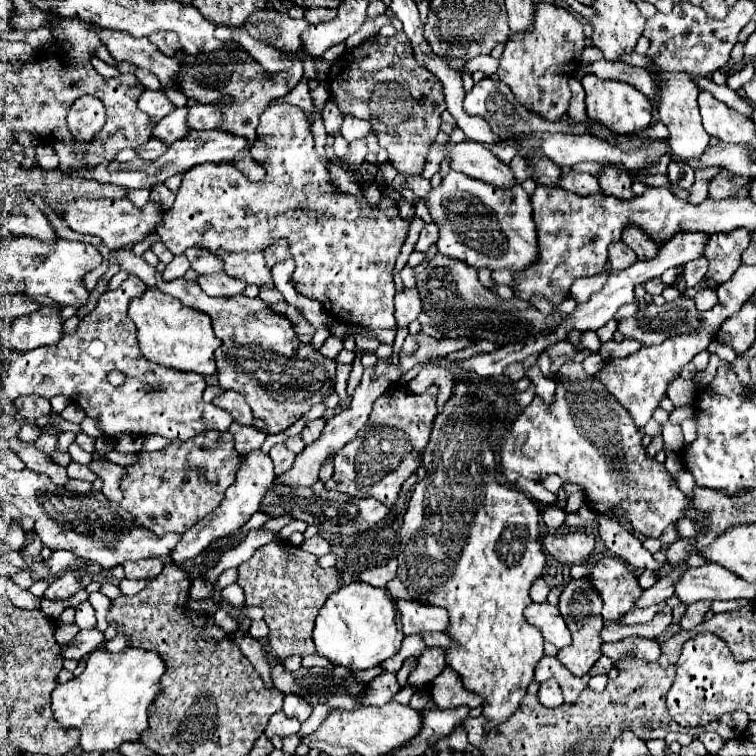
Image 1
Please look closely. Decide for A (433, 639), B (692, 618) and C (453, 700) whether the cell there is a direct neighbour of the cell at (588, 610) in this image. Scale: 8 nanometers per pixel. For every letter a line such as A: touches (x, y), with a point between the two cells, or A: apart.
A: apart
B: apart
C: apart

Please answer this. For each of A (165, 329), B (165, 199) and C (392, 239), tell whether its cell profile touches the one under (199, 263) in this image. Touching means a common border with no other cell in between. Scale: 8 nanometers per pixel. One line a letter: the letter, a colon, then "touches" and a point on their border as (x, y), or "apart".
A: apart
B: apart
C: touches (191, 246)

